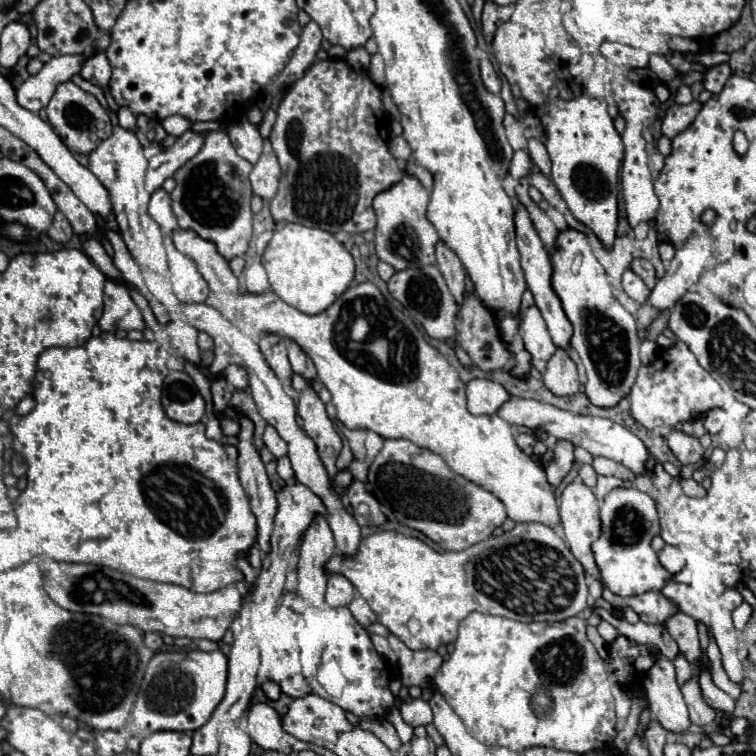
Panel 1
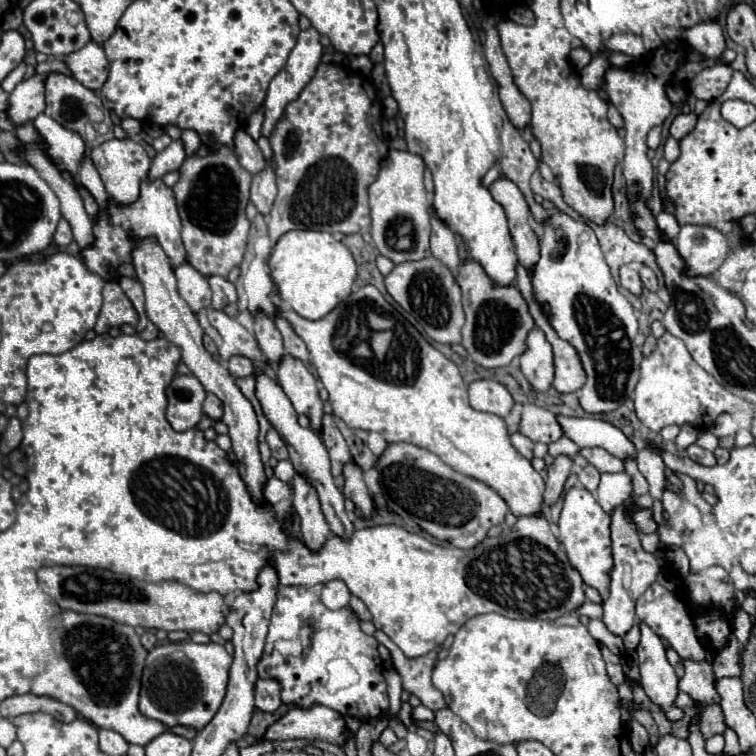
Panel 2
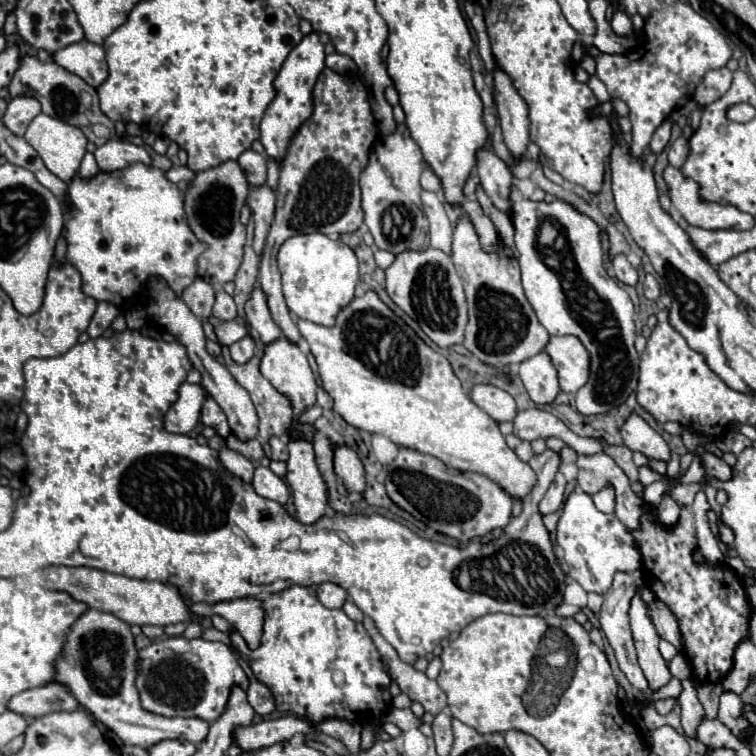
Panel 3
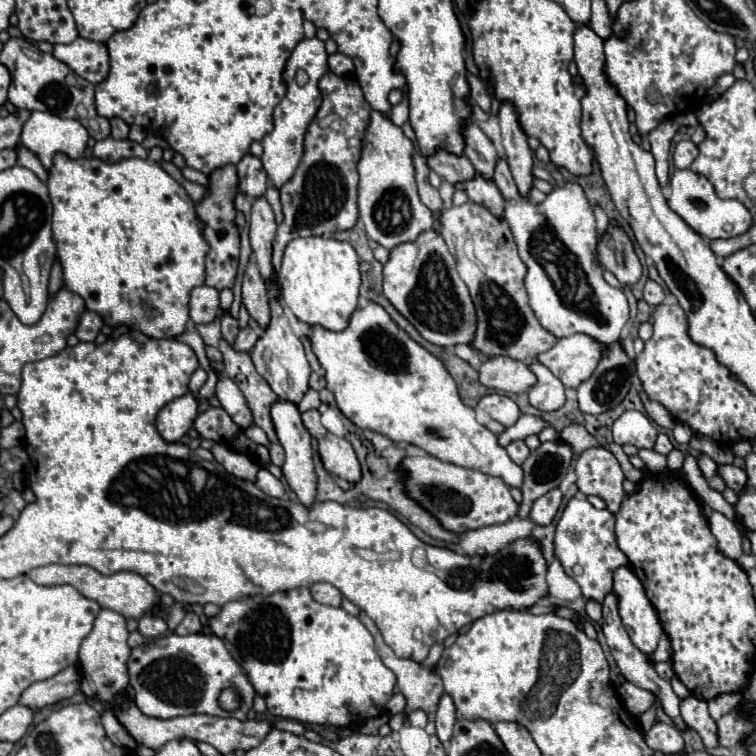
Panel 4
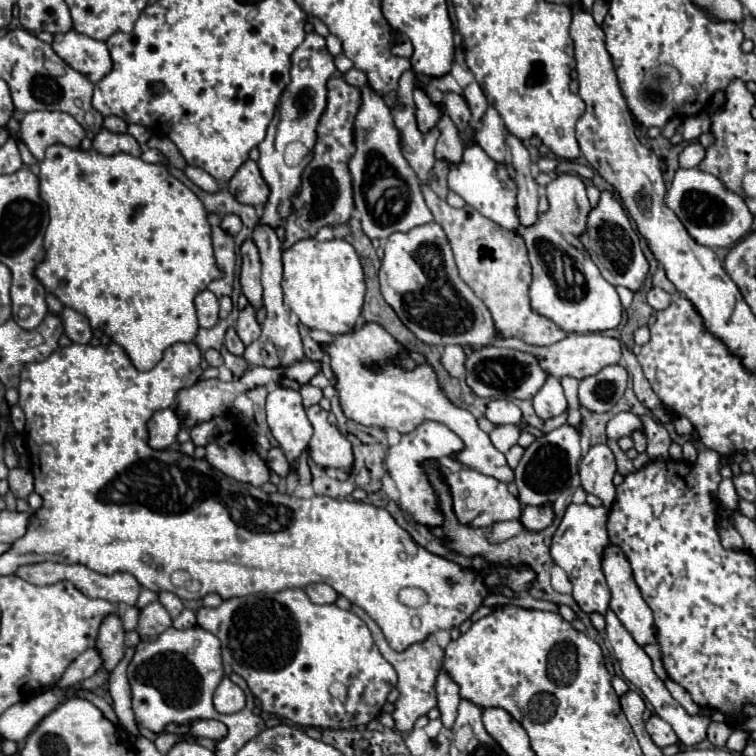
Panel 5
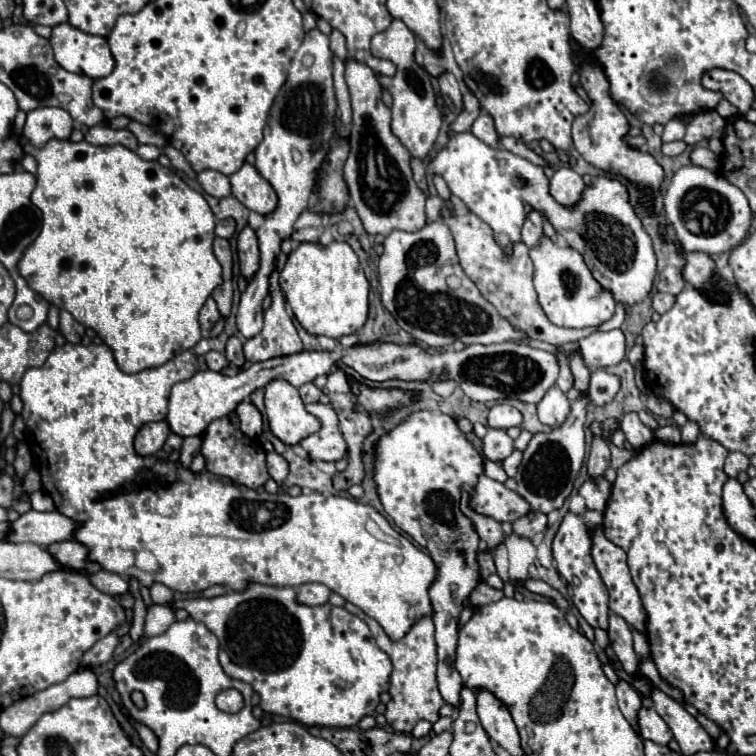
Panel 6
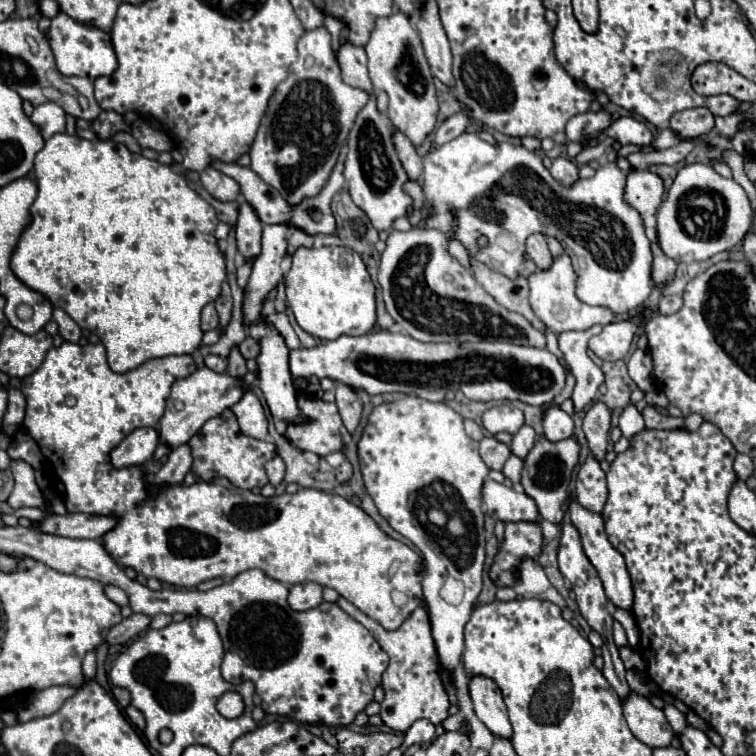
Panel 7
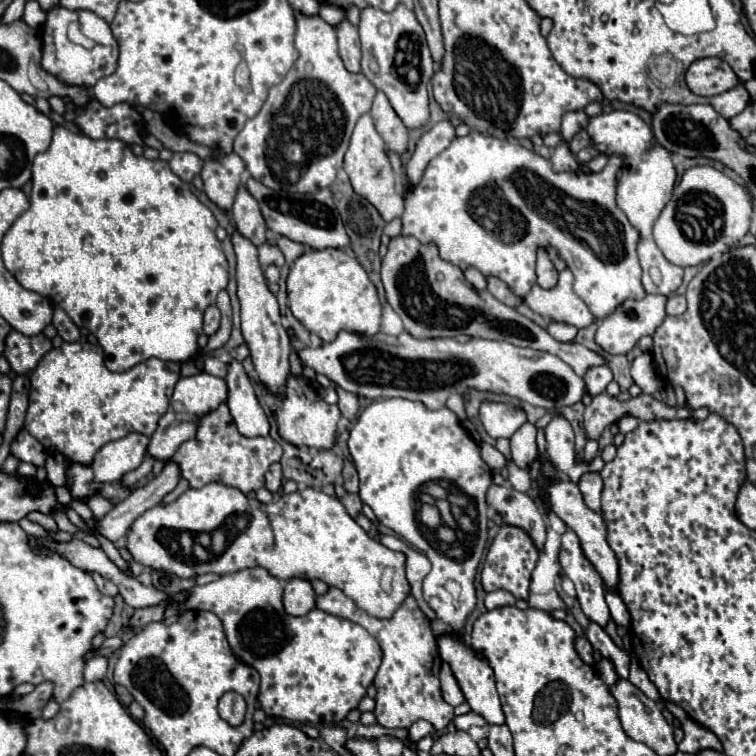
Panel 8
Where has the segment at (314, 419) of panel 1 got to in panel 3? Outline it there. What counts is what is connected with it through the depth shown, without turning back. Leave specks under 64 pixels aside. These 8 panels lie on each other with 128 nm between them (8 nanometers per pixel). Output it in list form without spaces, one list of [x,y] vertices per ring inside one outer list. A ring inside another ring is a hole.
[[[280,338],[272,344],[268,344],[264,350],[260,370],[270,380],[270,384],[292,402],[294,412],[304,412],[306,408],[312,408],[316,404],[316,388],[318,386],[314,380],[314,372],[306,360],[306,354],[296,344],[290,344],[286,338]]]

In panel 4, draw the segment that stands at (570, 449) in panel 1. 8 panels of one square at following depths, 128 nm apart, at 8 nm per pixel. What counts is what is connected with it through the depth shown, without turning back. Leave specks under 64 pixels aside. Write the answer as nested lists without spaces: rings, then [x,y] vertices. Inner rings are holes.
[[[554,488],[550,492],[546,492],[542,498],[538,498],[532,506],[532,512],[530,512],[530,518],[540,524],[540,526],[546,526],[552,522],[552,518],[556,516],[558,508],[562,504],[562,492],[560,488]]]

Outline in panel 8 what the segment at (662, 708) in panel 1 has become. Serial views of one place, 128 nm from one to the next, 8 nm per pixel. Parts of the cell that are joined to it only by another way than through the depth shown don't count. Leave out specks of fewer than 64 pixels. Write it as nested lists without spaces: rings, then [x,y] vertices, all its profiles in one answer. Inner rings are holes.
[[[556,480],[554,484],[548,484],[546,486],[546,494],[548,494],[548,500],[550,500],[550,506],[554,510],[554,514],[566,522],[568,528],[572,528],[576,532],[576,536],[580,538],[582,542],[582,550],[584,550],[584,556],[594,564],[594,568],[598,570],[598,574],[602,576],[604,584],[608,590],[616,590],[618,588],[618,560],[616,560],[616,554],[612,552],[612,548],[608,546],[606,542],[606,524],[604,524],[604,518],[602,514],[590,510],[584,500],[582,500],[582,494],[578,490],[578,486],[574,482],[564,482],[564,480]]]

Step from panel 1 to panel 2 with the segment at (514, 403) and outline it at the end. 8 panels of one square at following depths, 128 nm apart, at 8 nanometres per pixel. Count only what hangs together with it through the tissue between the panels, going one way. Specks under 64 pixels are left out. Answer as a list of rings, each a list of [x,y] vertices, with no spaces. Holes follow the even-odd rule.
[[[556,416],[556,418],[564,436],[568,436],[580,448],[600,446],[620,460],[636,458],[636,446],[614,424],[596,418],[572,418],[572,416]]]

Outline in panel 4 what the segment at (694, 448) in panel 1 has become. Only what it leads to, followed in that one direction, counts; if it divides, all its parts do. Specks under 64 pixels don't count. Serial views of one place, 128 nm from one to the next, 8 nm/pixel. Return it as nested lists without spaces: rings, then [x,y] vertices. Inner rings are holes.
[[[720,464],[718,474],[726,482],[726,486],[732,488],[734,492],[740,492],[746,486],[746,472],[742,468],[736,468],[732,464]]]

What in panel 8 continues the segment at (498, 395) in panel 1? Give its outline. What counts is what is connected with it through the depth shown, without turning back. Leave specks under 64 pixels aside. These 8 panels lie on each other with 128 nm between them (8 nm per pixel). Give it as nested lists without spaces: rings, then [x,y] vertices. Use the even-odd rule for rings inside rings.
[[[484,402],[480,406],[480,420],[492,438],[510,438],[526,422],[526,414],[510,404]]]

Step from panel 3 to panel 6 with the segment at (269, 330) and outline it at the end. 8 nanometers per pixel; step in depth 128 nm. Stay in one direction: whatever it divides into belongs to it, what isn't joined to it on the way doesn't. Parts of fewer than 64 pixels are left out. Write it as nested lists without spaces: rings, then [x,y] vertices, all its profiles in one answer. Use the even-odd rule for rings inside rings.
[[[246,226],[238,236],[238,258],[240,258],[240,272],[250,282],[256,270],[260,268],[258,238],[250,226]]]

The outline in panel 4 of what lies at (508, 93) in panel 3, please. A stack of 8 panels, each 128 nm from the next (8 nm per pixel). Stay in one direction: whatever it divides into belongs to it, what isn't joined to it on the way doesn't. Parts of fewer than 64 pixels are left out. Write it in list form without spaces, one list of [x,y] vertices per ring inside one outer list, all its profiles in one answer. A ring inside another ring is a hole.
[[[502,102],[500,112],[500,130],[502,130],[502,144],[506,150],[506,160],[510,166],[510,172],[518,184],[518,190],[522,196],[528,196],[532,188],[532,150],[528,146],[528,136],[524,134],[518,112],[512,102]]]

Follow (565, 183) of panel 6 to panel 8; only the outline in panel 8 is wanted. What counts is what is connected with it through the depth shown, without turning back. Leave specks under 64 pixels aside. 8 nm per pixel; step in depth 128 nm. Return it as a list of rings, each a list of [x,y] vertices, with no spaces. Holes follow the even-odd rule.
[[[560,142],[556,148],[552,148],[552,168],[556,172],[576,172],[578,170],[578,160],[576,156],[570,152],[566,142]]]

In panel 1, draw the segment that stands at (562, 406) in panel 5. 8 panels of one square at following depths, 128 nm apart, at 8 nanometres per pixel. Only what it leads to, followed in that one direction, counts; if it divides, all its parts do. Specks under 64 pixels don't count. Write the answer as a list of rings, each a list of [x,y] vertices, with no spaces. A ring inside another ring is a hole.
[[[530,306],[528,310],[524,310],[520,334],[526,350],[532,354],[532,368],[536,368],[538,372],[544,372],[548,360],[556,352],[556,346],[548,336],[546,322],[536,306]]]

